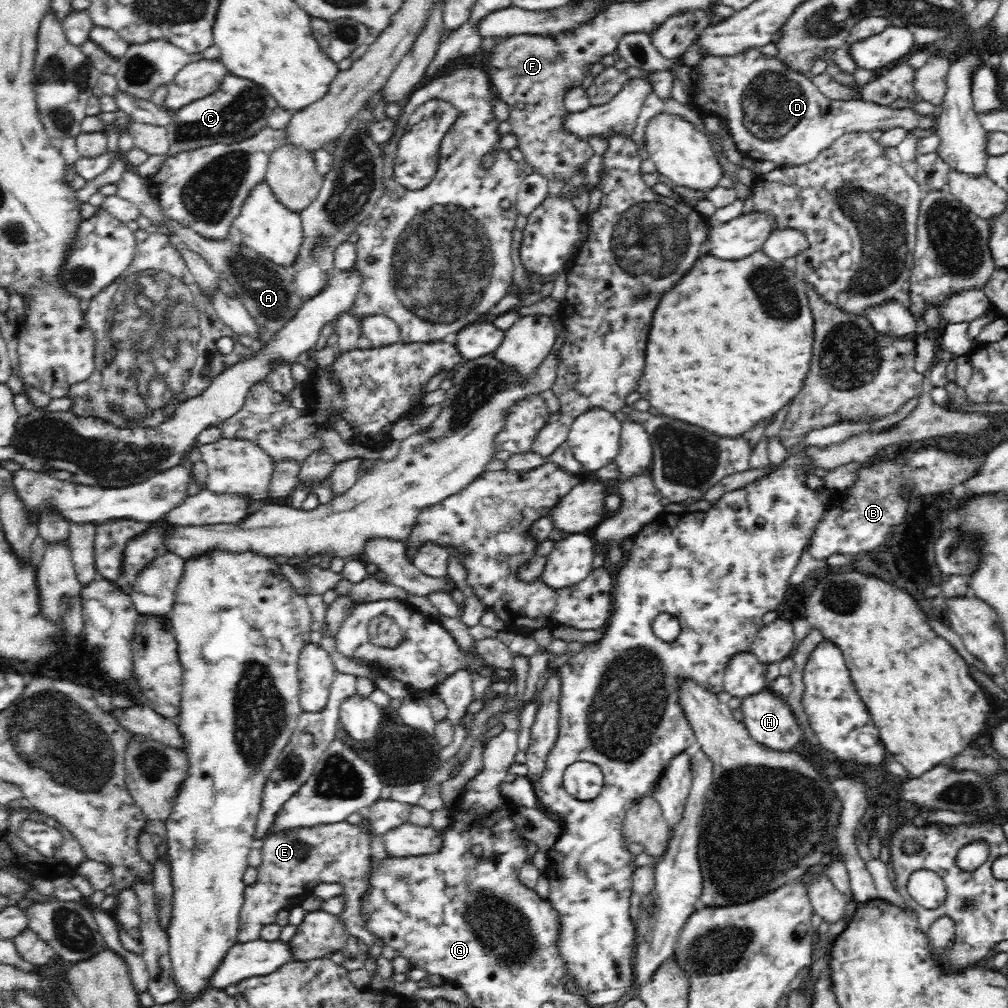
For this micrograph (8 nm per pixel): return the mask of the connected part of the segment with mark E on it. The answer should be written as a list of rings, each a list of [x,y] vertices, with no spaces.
[[[362,815],[360,825],[348,821],[316,824],[316,826],[292,826],[286,831],[270,830],[258,845],[262,852],[262,863],[257,868],[255,884],[244,886],[244,902],[240,910],[240,930],[237,942],[250,942],[260,939],[260,931],[267,924],[276,923],[277,914],[288,909],[288,900],[296,894],[304,896],[308,888],[315,888],[320,882],[338,882],[344,886],[342,900],[344,910],[339,918],[347,933],[356,936],[359,942],[368,946],[374,944],[374,936],[359,916],[358,900],[366,890],[366,870],[370,866],[372,837],[366,817]]]

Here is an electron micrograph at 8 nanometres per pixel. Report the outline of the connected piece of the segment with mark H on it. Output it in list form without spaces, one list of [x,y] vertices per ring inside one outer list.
[[[765,689],[759,694],[743,698],[740,707],[743,712],[742,723],[748,729],[750,737],[758,744],[764,745],[774,752],[785,753],[792,752],[798,746],[798,742],[802,740],[802,730],[785,697],[775,695]]]

